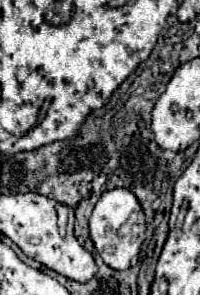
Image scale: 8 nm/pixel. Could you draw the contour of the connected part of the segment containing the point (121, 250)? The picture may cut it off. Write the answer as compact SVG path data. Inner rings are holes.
M115 188L105 192L93 208L93 214L89 218L89 232L99 256L109 268L117 270L129 268L131 260L139 254L141 244L145 240L145 214L135 194L125 188Z

